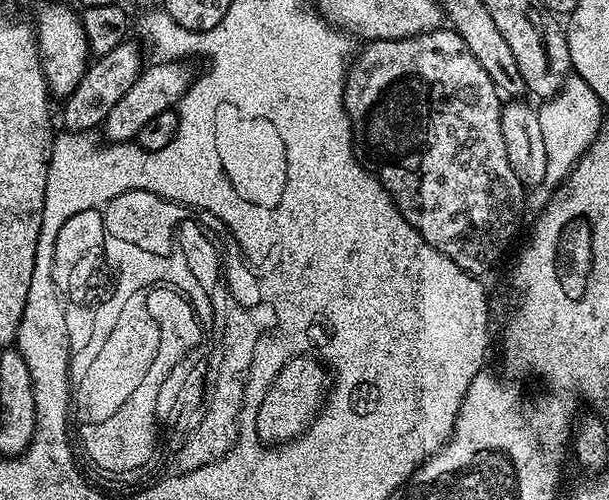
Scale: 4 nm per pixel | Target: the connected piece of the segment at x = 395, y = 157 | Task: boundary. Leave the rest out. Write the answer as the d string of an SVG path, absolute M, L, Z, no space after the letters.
M439 29L437 31L425 31L422 35L412 36L409 39L396 39L396 40L376 40L374 42L367 42L366 48L359 53L358 59L353 60L353 63L349 66L346 75L346 89L345 89L345 105L346 112L350 117L350 128L354 134L354 154L358 160L361 161L363 168L369 174L375 175L378 178L379 186L381 190L388 192L392 197L394 204L400 209L400 213L408 221L408 225L412 225L420 233L420 237L424 237L424 241L428 241L428 245L432 245L432 249L436 249L440 253L444 253L444 257L448 257L452 261L456 261L456 265L460 265L460 269L464 269L467 273L475 277L485 276L485 271L490 271L498 262L502 259L502 254L509 249L509 243L513 241L514 234L518 231L518 222L522 219L522 194L524 194L524 188L522 182L516 177L516 173L512 173L512 165L508 165L508 152L504 149L504 133L500 133L500 117L502 116L502 109L504 106L503 100L500 98L500 92L497 87L494 86L492 78L488 77L488 73L484 71L479 61L476 61L476 57L469 52L468 45L461 39L461 37L453 29Z

